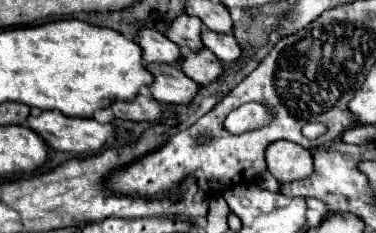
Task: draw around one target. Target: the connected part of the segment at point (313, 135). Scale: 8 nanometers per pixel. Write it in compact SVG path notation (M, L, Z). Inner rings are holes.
M310 122L310 124L305 124L302 133L308 139L313 140L321 136L326 132L327 128L320 122Z

